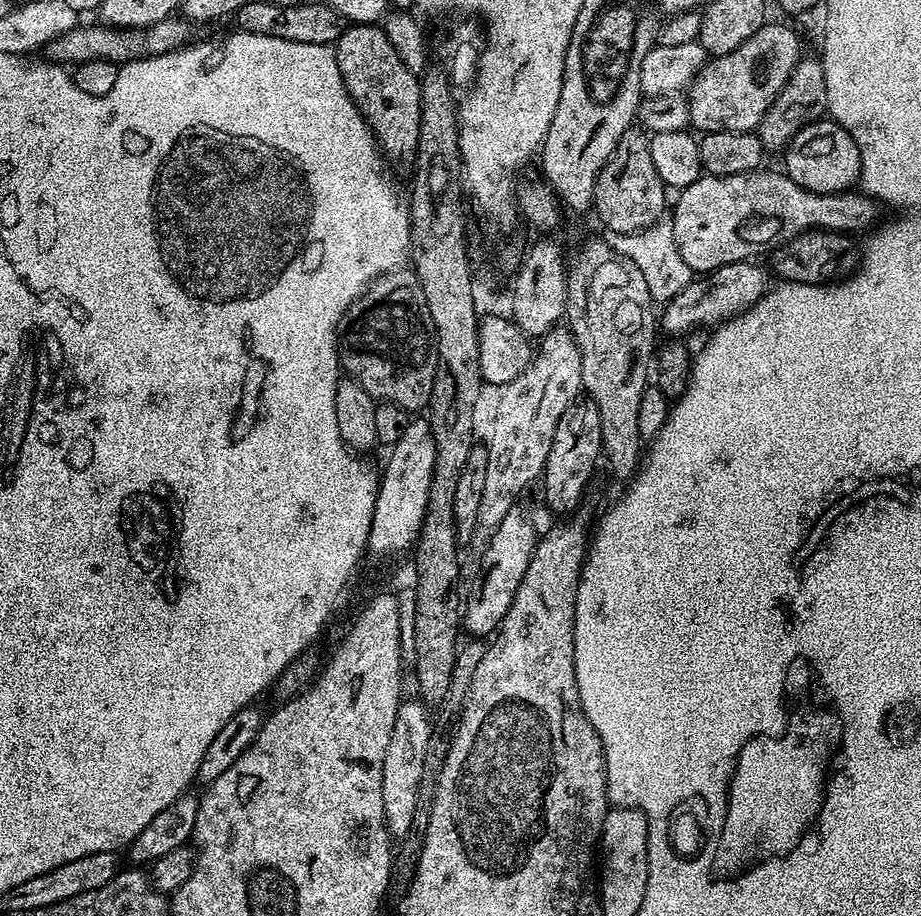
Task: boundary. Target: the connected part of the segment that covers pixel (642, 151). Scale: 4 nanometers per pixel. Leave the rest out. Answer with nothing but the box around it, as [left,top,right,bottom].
[594,130,666,234]

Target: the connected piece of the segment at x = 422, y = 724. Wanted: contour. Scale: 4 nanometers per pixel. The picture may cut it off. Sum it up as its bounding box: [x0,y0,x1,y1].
[382,698,433,837]

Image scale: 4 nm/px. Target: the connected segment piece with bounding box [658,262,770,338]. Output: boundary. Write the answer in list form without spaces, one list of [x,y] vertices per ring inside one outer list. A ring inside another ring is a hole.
[[[756,262],[743,264],[727,264],[718,270],[701,275],[693,279],[679,294],[663,305],[664,313],[658,316],[661,329],[669,332],[669,337],[680,338],[683,332],[691,328],[715,329],[733,316],[739,316],[752,305],[757,304],[764,297],[770,287],[769,273],[756,265]],[[768,275],[768,276],[767,276]]]

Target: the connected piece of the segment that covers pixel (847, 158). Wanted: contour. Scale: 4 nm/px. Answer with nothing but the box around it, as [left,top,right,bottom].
[782,118,860,194]

